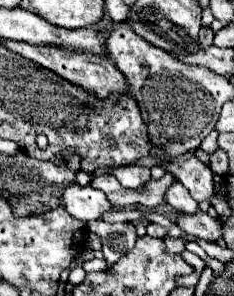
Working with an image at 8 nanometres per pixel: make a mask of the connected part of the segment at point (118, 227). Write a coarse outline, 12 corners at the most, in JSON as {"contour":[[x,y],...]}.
{"contour":[[90,221],[108,265],[128,255],[138,239],[132,223]]}

